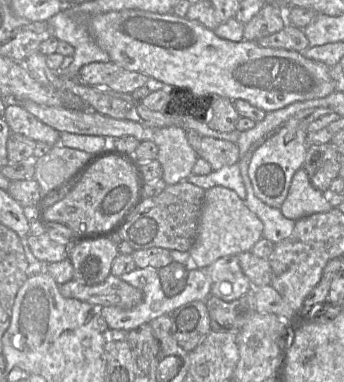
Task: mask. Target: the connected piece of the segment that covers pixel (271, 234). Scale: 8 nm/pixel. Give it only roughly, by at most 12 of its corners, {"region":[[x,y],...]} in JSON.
{"region":[[270,135],[253,143],[238,164],[247,207],[262,221],[263,237],[276,244],[291,235],[296,221],[255,195],[248,175],[254,152]]}

